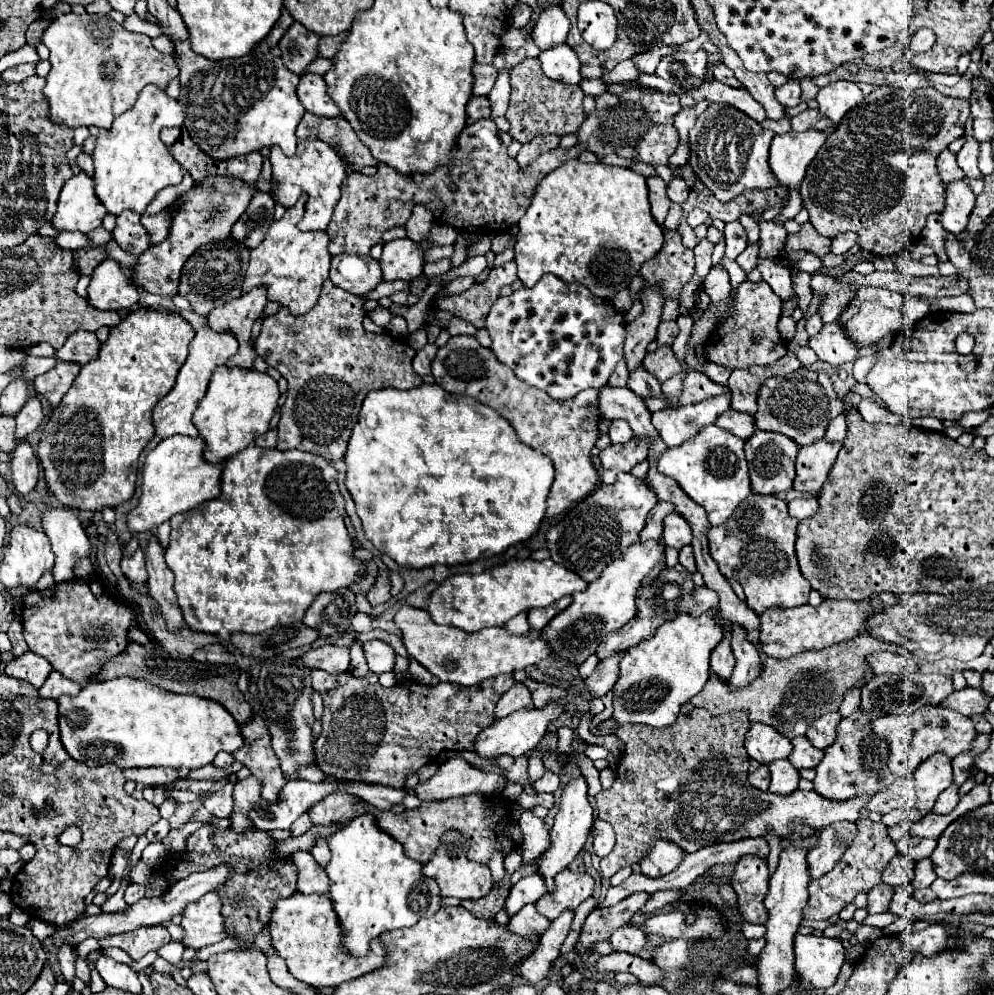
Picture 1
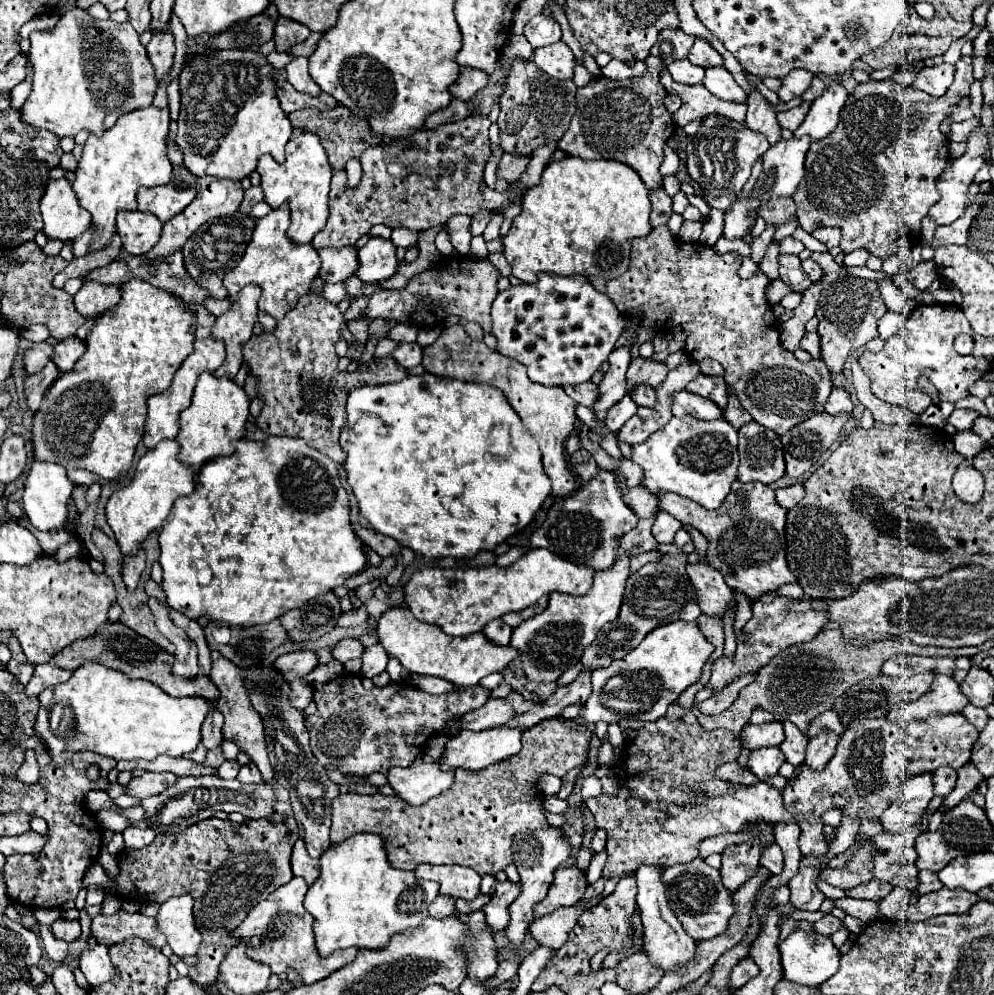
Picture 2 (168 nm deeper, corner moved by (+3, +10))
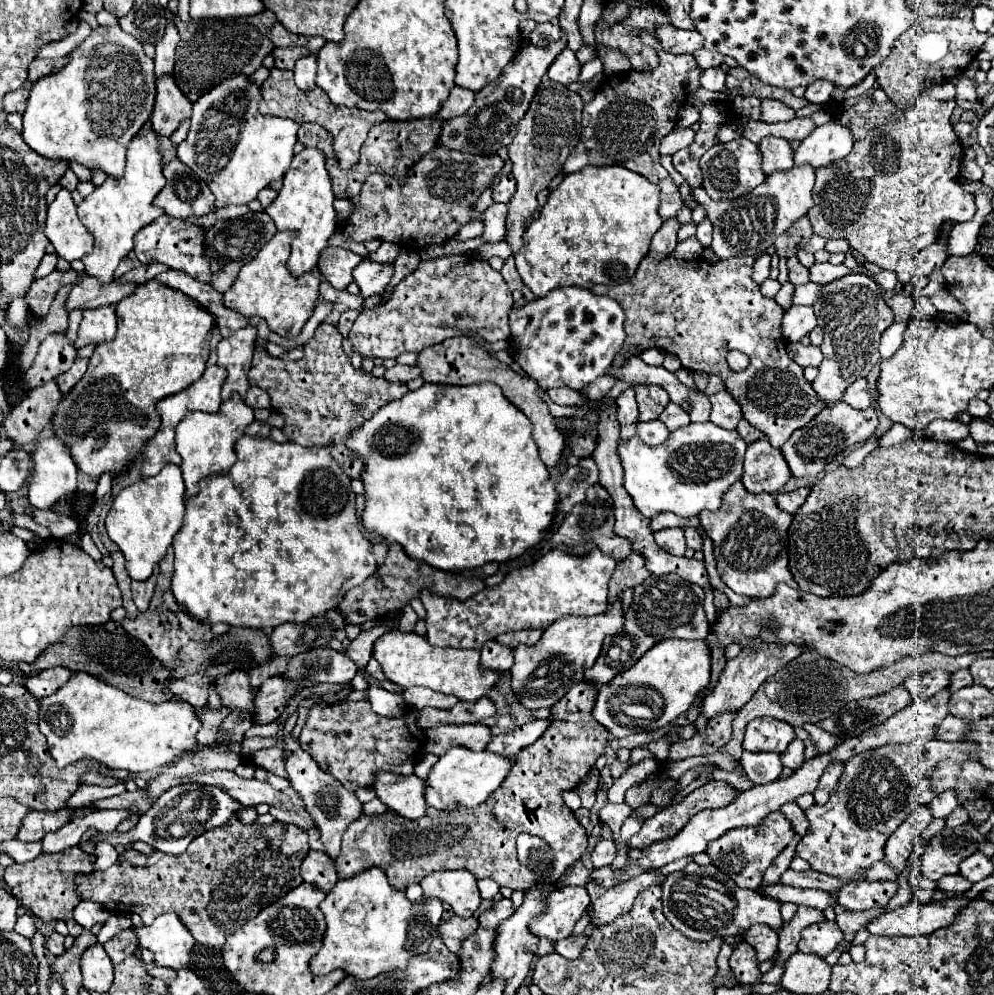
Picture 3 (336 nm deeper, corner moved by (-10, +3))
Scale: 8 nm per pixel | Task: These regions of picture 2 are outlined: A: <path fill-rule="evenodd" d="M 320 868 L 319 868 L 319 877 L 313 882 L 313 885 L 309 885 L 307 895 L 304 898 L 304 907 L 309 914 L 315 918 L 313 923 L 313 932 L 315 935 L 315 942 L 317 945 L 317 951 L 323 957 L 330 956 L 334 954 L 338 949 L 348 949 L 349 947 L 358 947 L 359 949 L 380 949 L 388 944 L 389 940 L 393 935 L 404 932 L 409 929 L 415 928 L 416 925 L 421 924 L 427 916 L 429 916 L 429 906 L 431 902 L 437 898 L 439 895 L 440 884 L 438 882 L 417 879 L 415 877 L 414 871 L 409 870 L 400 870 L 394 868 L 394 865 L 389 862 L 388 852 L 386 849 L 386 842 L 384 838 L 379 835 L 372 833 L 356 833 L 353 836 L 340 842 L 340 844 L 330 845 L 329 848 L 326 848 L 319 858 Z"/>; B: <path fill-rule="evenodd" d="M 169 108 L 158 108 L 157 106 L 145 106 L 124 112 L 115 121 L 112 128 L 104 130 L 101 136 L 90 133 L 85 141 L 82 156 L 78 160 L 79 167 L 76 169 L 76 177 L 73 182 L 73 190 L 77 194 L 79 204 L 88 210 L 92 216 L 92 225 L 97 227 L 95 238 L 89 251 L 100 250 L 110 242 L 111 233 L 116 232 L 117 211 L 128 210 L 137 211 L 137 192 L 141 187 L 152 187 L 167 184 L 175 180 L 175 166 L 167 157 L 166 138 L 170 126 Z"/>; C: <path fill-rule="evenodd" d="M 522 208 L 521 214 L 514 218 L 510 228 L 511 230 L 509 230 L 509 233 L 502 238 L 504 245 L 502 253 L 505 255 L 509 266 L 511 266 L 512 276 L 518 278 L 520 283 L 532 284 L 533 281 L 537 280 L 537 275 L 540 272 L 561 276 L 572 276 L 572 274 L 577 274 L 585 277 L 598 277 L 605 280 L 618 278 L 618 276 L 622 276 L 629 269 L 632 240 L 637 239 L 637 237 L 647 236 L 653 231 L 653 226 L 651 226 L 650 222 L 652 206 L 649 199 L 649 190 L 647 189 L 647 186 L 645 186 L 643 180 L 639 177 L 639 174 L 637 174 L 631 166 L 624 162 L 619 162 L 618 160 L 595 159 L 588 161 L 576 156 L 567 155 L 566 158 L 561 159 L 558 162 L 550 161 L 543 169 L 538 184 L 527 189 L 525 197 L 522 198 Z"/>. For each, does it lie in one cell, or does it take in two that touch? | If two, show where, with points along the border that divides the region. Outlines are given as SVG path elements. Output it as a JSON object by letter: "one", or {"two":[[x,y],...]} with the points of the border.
{"A":"one","B":"one","C":"one"}

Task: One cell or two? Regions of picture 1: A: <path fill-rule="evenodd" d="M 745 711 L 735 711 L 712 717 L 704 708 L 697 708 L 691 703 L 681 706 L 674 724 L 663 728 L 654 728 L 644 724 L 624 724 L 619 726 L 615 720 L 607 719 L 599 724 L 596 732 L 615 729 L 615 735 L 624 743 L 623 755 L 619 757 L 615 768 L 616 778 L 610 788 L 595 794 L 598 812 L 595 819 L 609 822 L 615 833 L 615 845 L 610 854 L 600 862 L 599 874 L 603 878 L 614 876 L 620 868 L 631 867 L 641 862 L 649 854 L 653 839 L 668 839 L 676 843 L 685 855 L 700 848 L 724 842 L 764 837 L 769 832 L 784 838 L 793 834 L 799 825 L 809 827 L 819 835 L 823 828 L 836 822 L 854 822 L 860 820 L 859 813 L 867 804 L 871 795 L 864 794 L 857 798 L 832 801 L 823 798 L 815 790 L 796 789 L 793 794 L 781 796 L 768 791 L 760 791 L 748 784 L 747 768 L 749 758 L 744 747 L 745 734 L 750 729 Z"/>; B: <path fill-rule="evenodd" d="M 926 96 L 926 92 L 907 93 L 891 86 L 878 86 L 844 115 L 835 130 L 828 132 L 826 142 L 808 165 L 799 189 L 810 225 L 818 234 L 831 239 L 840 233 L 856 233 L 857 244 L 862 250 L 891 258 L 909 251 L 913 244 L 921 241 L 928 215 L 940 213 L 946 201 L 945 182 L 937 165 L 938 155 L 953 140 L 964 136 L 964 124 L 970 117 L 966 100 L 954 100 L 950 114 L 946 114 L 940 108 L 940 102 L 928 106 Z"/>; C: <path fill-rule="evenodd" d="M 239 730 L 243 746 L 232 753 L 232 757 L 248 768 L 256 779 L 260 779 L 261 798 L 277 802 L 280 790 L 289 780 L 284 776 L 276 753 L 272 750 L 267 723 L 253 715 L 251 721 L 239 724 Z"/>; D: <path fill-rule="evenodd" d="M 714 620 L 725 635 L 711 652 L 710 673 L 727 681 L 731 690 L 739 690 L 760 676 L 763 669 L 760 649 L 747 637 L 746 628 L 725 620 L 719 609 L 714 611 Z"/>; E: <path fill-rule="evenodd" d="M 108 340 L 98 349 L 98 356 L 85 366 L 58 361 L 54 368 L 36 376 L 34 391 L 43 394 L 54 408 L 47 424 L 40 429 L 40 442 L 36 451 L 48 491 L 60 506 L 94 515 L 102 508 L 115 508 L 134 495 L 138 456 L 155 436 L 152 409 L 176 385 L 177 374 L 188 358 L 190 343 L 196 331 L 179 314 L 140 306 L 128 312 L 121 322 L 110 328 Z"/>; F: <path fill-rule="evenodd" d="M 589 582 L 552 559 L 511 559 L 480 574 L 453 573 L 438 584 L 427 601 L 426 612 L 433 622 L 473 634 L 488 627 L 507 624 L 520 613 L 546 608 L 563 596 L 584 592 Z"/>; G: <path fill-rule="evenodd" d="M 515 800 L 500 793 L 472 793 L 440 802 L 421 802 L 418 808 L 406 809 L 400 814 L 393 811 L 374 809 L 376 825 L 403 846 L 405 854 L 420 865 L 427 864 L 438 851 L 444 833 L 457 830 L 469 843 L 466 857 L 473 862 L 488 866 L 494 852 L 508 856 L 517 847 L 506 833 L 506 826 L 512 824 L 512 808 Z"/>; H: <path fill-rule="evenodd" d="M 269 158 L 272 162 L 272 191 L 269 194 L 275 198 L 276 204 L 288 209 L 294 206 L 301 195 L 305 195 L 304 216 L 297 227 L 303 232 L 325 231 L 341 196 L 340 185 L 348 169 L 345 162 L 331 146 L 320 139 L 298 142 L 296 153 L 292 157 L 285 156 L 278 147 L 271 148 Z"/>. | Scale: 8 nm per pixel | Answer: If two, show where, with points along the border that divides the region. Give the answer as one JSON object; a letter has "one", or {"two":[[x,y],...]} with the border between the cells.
{"A":"one","B":"one","C":"one","D":{"two":[[725,631],[730,634],[730,648],[734,657],[734,666],[728,681]]},"E":{"two":[[80,367],[63,398],[55,408]]},"F":"one","G":"one","H":"one"}

